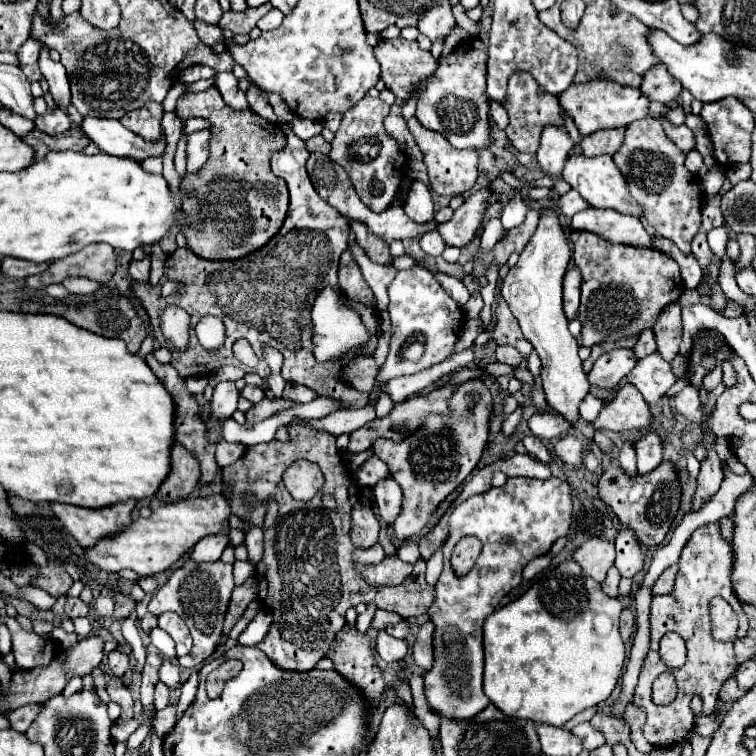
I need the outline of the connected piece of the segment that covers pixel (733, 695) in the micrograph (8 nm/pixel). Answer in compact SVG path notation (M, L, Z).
M731 678L725 682L725 686L721 688L721 694L719 694L719 702L735 702L737 698L741 698L745 692L741 692L737 686L737 682Z

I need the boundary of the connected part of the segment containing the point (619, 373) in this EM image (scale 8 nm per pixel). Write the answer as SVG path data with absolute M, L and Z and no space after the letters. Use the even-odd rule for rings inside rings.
M625 348L611 350L597 358L597 362L587 374L587 380L589 384L599 388L613 388L621 378L625 378L633 370L635 362L637 358L633 350L625 350Z

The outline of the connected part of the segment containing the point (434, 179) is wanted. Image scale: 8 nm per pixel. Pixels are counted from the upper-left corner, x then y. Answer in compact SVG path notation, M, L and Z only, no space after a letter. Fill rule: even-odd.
M411 118L407 122L407 126L409 126L409 132L415 138L419 150L423 152L423 162L425 162L427 174L429 174L429 186L439 196L459 196L459 194L469 192L475 186L475 182L477 182L477 152L473 148L469 148L469 150L453 148L445 136L423 128L417 122L417 118Z

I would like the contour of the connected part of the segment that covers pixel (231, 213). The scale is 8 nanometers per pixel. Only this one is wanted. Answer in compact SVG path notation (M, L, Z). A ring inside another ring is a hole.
M217 88L189 92L177 102L177 116L183 120L201 116L213 126L210 155L206 164L195 174L185 174L181 188L195 190L195 198L185 202L191 216L203 216L205 230L185 230L189 250L205 260L237 260L263 248L283 226L289 194L287 184L271 172L269 160L285 148L285 132L279 124L257 118L253 110L235 112L225 104Z

